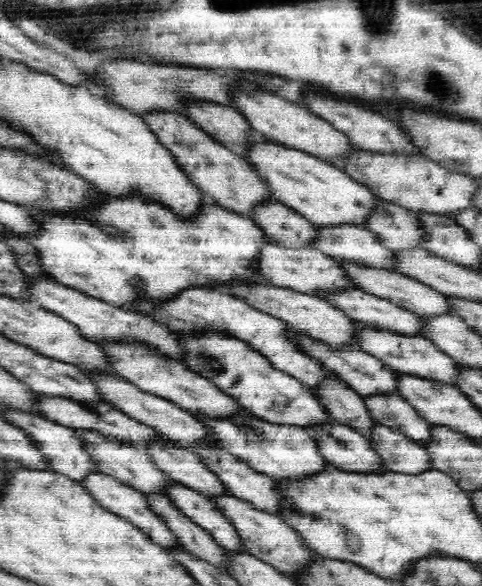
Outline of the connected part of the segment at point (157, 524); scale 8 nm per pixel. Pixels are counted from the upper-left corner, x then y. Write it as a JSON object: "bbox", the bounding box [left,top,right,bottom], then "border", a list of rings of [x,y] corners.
{"bbox":[81,471,184,551],"border":[[[100,471],[96,472],[96,474],[86,476],[81,483],[102,507],[129,520],[135,527],[145,532],[154,544],[159,544],[168,551],[172,548],[179,548],[179,550],[184,549],[183,546],[179,544],[178,540],[176,540],[176,537],[174,537],[174,533],[166,526],[166,521],[164,521],[162,517],[158,517],[158,515],[150,509],[150,505],[148,505],[148,501],[146,501],[146,495],[143,493],[116,480],[113,476],[108,476]]]}

